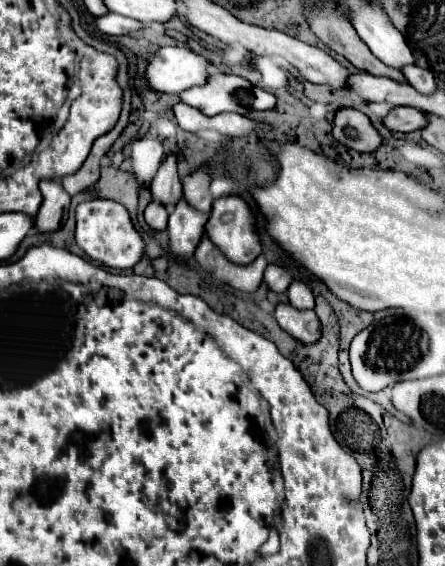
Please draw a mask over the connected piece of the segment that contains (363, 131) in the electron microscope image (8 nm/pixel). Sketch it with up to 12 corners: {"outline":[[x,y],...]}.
{"outline":[[356,109],[336,113],[332,135],[342,145],[372,153],[382,135]]}

